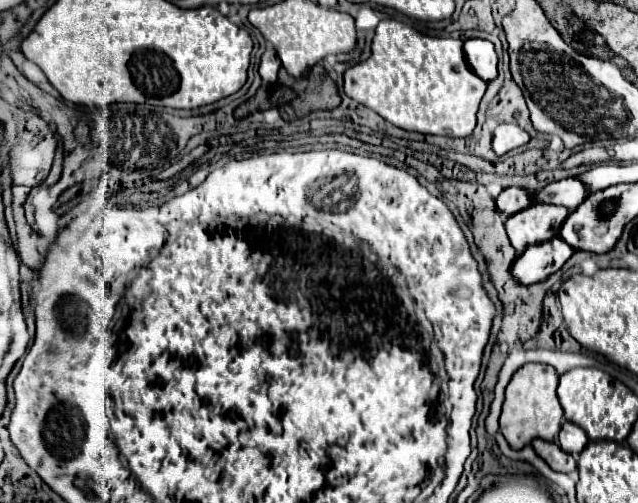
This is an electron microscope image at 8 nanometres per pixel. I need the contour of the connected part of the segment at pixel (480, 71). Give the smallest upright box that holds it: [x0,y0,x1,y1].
[464,39,498,81]

